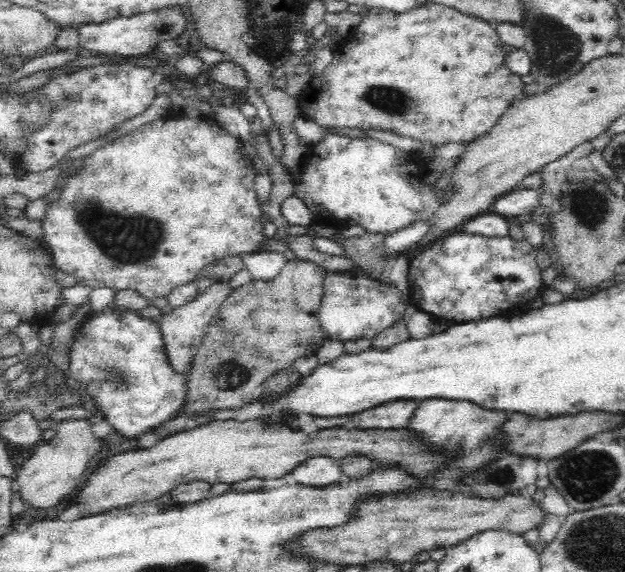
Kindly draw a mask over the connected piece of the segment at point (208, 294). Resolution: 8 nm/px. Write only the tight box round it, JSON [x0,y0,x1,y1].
[159,280,235,374]

